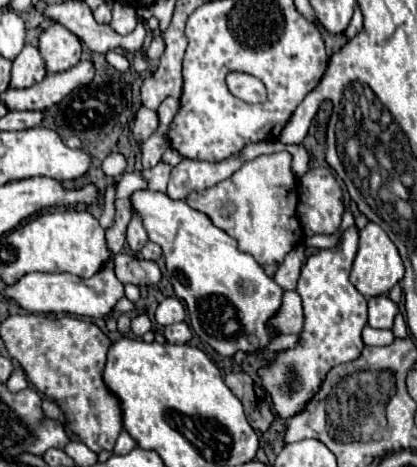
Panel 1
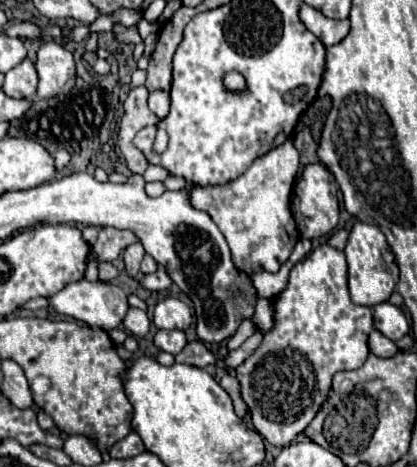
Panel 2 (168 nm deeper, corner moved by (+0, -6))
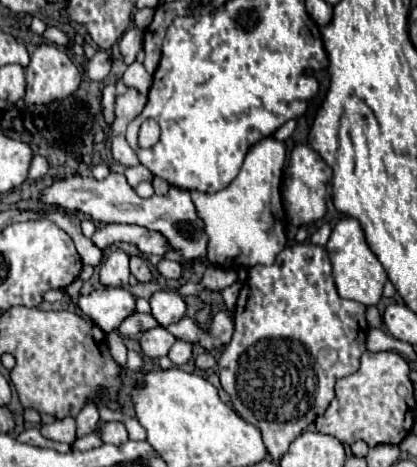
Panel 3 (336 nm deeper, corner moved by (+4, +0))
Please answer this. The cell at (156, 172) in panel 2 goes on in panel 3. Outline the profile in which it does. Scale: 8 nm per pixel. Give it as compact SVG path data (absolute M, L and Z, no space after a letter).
M133 166L133 168L125 168L125 178L127 178L127 182L135 188L139 182L143 182L143 180L147 180L147 182L151 182L153 180L153 174L145 168L145 166Z

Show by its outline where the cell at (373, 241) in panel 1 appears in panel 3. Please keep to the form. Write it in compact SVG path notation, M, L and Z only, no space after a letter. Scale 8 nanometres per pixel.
M341 218L329 236L329 242L325 244L325 250L331 260L335 286L341 298L349 298L355 302L361 302L365 306L375 306L381 300L383 284L387 280L387 272L383 270L377 256L371 252L371 248L365 242L365 234L355 218Z

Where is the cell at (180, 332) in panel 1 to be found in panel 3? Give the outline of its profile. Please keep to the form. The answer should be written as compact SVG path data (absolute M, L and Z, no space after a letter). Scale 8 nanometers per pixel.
M161 326L143 332L141 338L139 338L141 354L147 356L147 358L167 356L167 352L169 352L169 348L173 346L173 342L175 342L175 336L169 334L169 332L167 332L165 328L161 328Z

